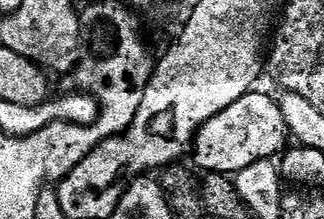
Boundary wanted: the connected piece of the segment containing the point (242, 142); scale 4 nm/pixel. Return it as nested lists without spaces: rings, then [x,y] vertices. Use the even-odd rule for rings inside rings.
[[[252,90],[248,92],[247,95],[242,96],[240,100],[235,102],[233,106],[221,110],[221,114],[217,114],[204,128],[200,128],[193,145],[193,157],[195,156],[196,162],[203,167],[202,171],[204,173],[225,172],[236,174],[253,163],[278,157],[288,147],[289,131],[283,117],[282,107],[276,101],[274,104],[265,93],[259,91]]]

